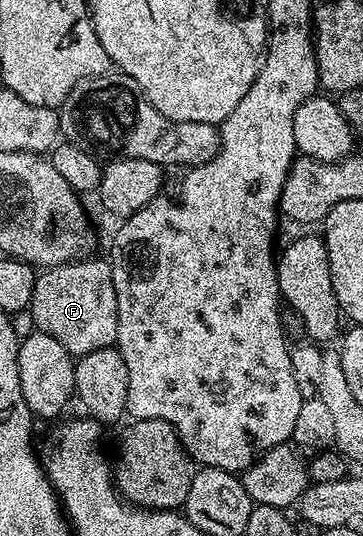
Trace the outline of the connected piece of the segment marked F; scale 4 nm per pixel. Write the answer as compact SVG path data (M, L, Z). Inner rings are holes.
M91 258L72 259L69 263L40 270L35 276L35 288L30 306L35 330L43 331L49 337L54 337L56 341L61 341L61 345L65 345L65 349L73 357L93 353L93 349L116 346L117 293L113 289L111 264L106 258Z

